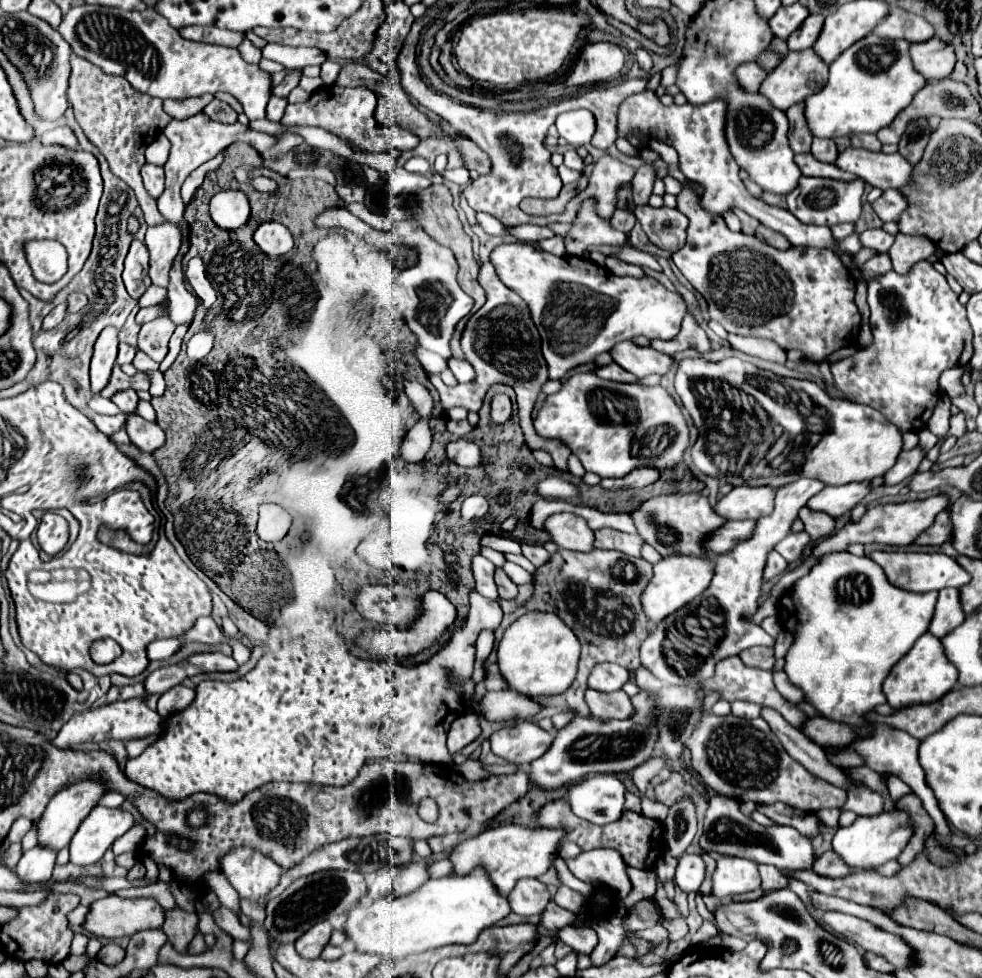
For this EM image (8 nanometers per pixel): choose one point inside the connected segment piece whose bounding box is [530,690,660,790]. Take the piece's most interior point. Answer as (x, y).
(588, 745)

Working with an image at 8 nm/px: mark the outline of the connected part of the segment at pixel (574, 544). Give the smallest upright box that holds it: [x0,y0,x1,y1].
[544,514,594,552]

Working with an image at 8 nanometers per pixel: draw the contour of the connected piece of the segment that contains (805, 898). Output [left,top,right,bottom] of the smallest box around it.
[788,878,811,905]

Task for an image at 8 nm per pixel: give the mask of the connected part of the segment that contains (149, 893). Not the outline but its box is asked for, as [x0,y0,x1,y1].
[114,880,176,910]

